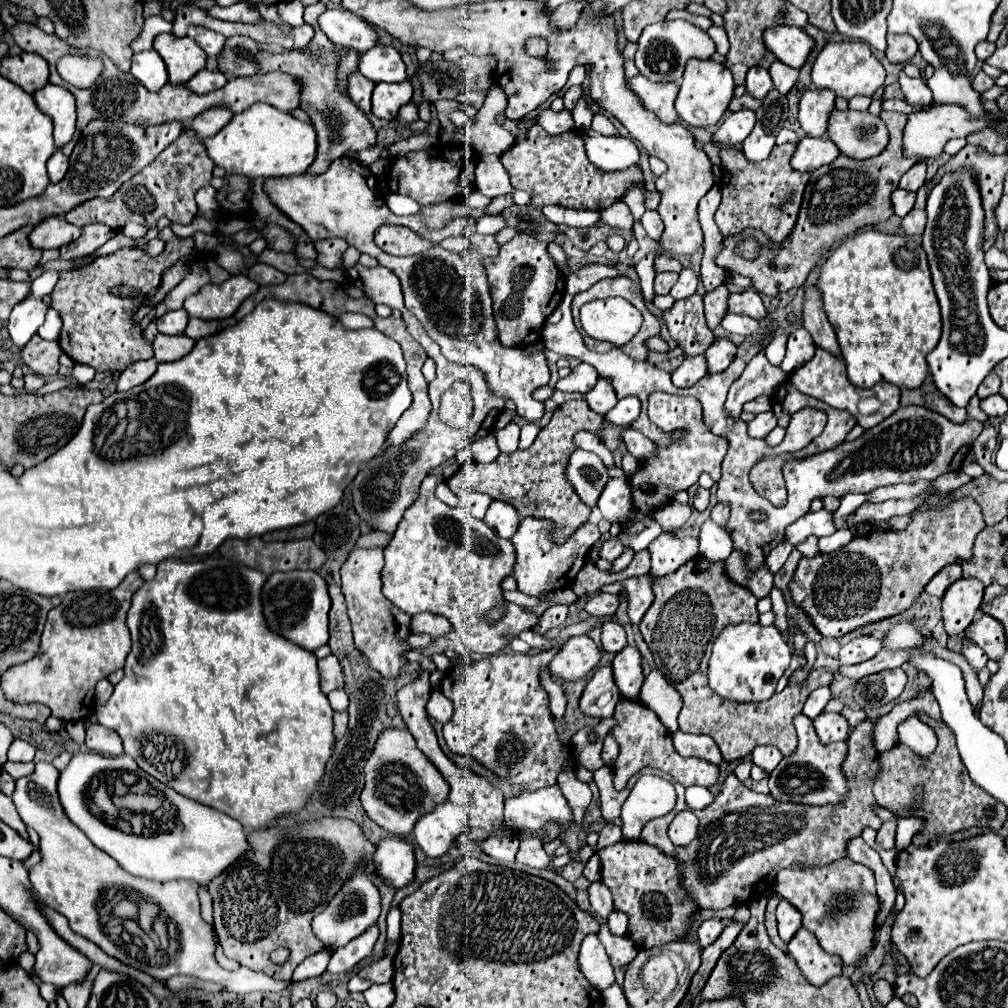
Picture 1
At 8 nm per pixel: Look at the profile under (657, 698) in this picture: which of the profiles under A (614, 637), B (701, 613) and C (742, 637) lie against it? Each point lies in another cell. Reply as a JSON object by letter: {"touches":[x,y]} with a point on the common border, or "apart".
{"A":"apart","B":{"touches":[676,690]},"C":"apart"}

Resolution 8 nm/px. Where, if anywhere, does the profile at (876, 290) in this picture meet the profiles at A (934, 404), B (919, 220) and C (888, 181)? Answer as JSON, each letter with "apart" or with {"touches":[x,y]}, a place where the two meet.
{"A":{"touches":[913,388]},"B":{"touches":[909,234]},"C":{"touches":[844,239]}}

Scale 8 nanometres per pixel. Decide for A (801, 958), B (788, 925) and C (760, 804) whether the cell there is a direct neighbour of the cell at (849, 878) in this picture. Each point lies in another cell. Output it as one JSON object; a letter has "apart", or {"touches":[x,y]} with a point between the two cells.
{"A":{"touches":[821,946]},"B":{"touches":[795,907]},"C":{"touches":[805,865]}}

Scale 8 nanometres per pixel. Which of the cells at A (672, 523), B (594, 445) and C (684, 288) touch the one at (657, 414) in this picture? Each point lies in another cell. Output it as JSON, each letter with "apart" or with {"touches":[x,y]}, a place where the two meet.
{"A":{"touches":[663,506]},"B":"apart","C":"apart"}

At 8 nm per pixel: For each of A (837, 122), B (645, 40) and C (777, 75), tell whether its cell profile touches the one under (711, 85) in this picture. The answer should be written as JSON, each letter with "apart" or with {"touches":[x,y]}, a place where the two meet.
{"A":"apart","B":{"touches":[687,62]},"C":"apart"}

